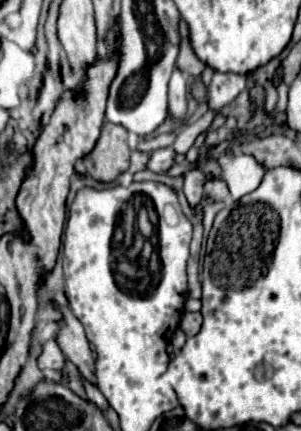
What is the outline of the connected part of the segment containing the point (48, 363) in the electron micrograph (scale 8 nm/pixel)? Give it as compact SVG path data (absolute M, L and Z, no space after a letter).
M48 340L42 344L42 354L38 356L38 366L40 366L40 370L44 370L44 368L60 370L64 366L62 350L58 348L58 344L54 340Z

